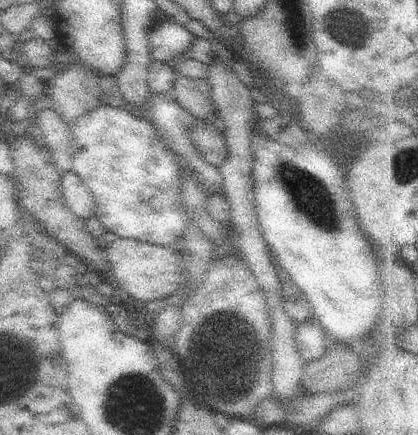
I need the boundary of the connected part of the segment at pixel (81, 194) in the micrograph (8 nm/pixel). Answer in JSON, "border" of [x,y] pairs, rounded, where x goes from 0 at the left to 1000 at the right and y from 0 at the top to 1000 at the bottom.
{"border":[[[175,391],[148,400],[146,428],[156,469],[184,494],[213,506],[230,497],[232,467],[218,434]]]}

